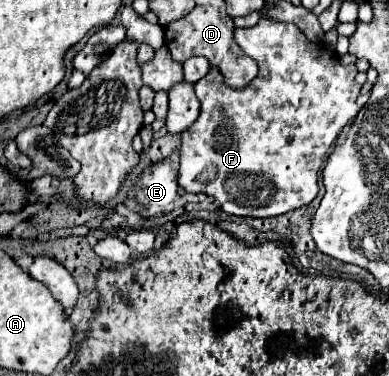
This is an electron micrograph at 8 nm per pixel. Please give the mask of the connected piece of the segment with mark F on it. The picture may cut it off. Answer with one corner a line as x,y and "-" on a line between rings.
261,19
255,27
251,29
235,29
235,41
239,43
239,47
253,57
259,63
259,75
243,89
231,89
224,83
223,75
220,71
211,67
208,74
194,84
194,91
201,101
201,113
197,117
197,121
191,125
191,129
185,129
181,133
181,167
179,167
179,185
183,185
185,191
189,193
205,193
209,197
213,197
219,205
221,211
229,213
229,215
237,215
237,217
277,217
283,215
287,211
299,209
309,205
317,193
319,193
319,171
325,163
325,157
329,153
329,149
333,147
335,139
339,137
341,129
349,123
349,119
353,119
359,113
359,105
357,105
357,97
361,91
361,85
355,83
355,75
357,75
357,67
355,63
351,65
343,65
337,57
337,53
329,51
327,47
313,45
311,41
307,41
307,37
301,33
301,29
293,23
281,23
281,21
271,21
271,19

